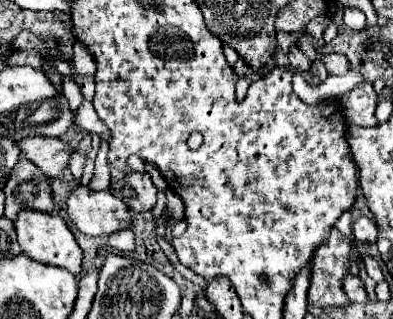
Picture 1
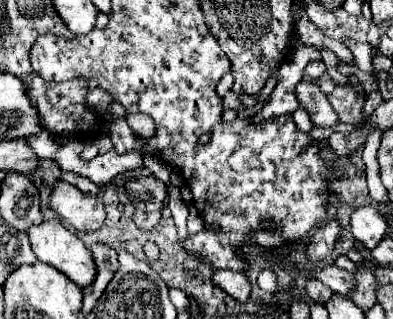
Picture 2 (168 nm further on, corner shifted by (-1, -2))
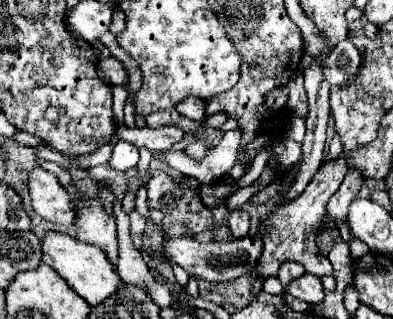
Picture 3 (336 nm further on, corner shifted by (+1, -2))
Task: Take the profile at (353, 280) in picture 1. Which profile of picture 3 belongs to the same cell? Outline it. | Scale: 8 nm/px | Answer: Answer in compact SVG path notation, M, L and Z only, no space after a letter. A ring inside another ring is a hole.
M247 236L241 240L227 240L227 242L215 242L215 240L199 242L195 238L177 238L177 240L163 242L159 248L151 248L151 246L143 244L141 252L147 254L149 258L177 264L189 276L197 276L207 282L229 282L233 278L239 278L239 276L251 272L253 264L257 262L257 258L263 252L263 248L261 248L261 240L257 240L257 236Z

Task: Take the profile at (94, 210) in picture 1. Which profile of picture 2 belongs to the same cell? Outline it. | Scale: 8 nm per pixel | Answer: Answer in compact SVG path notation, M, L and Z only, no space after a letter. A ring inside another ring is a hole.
M63 180L55 184L49 206L79 232L97 232L107 218L99 196L87 196Z

